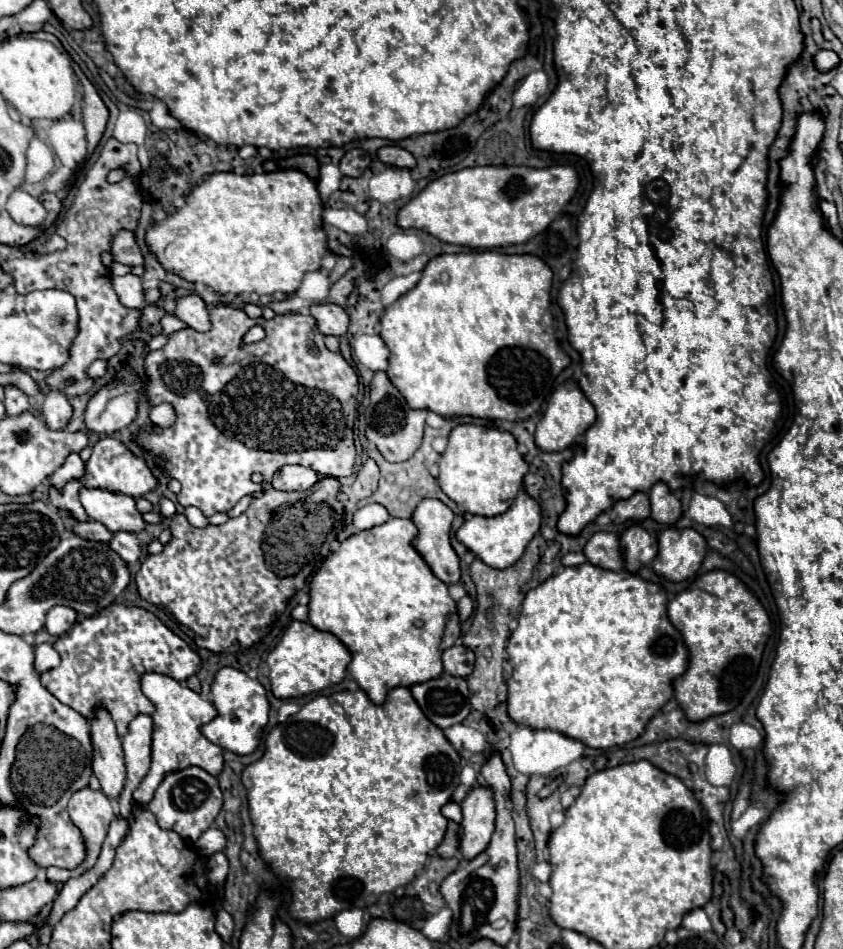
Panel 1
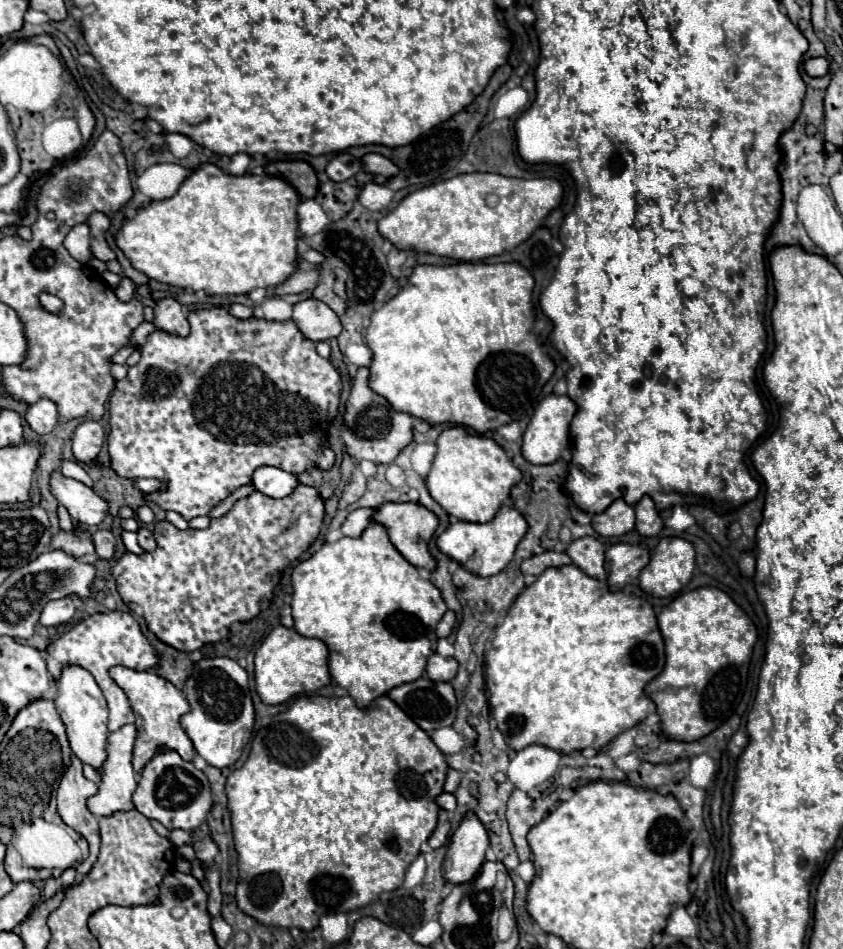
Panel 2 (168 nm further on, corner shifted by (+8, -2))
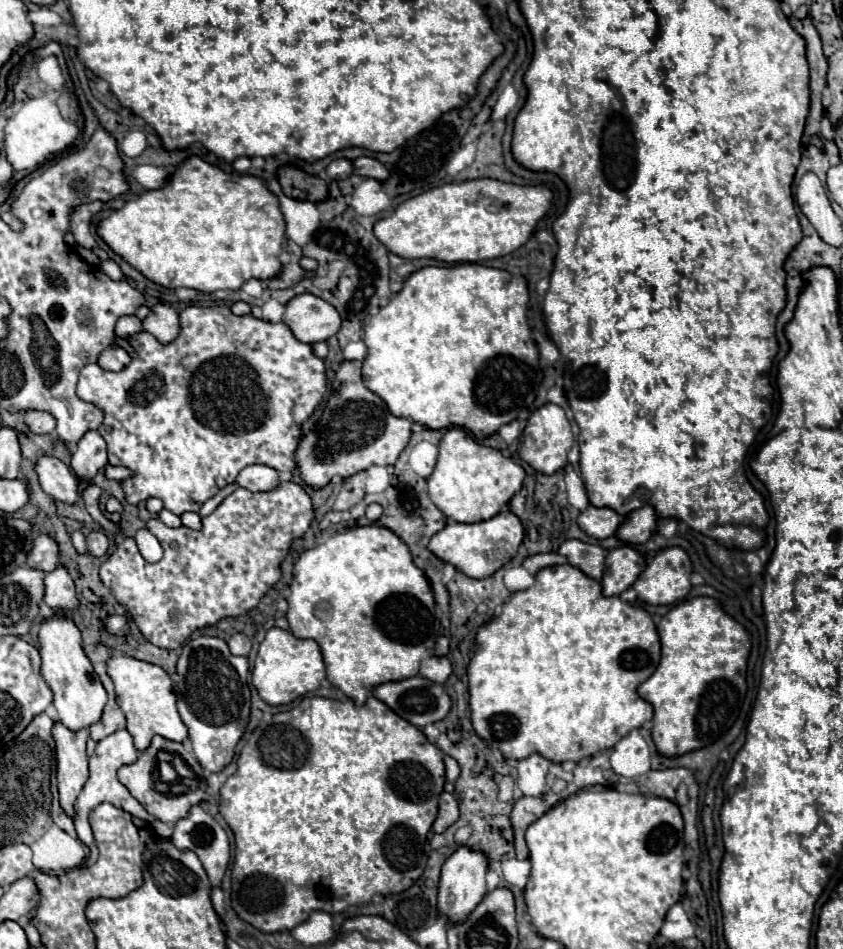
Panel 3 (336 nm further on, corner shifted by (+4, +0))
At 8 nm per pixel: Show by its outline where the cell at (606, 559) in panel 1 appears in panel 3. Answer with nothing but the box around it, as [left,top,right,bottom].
[559,540,605,582]

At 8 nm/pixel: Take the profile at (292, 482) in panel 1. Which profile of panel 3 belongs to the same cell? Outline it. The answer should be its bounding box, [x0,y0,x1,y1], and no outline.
[237,464,281,492]

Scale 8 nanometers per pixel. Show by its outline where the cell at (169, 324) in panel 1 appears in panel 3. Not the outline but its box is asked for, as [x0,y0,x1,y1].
[115,316,143,338]

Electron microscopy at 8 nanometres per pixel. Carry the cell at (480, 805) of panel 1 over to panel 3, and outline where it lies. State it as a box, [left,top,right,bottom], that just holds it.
[439,846,489,918]

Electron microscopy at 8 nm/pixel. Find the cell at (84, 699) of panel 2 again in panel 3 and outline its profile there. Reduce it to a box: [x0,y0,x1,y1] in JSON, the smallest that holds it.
[39,618,107,732]

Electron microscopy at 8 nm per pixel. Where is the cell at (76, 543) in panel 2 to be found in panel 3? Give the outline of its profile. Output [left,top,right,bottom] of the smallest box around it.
[27,534,61,572]

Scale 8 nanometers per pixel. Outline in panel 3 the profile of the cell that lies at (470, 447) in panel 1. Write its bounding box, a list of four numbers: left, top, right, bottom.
[427,428,525,522]

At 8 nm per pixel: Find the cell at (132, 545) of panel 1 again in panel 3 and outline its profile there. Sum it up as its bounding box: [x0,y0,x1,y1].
[87,532,109,558]

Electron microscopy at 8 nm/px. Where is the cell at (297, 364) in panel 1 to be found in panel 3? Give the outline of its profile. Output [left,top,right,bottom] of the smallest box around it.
[77,306,327,516]

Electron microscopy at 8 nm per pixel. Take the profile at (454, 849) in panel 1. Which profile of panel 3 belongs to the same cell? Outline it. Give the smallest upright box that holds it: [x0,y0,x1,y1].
[433,792,459,834]

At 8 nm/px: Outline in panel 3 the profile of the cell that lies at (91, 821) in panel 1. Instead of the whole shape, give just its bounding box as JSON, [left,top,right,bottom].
[53,722,89,818]

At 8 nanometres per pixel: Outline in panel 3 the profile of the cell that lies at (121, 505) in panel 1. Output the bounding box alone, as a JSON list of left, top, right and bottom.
[35,456,81,504]

